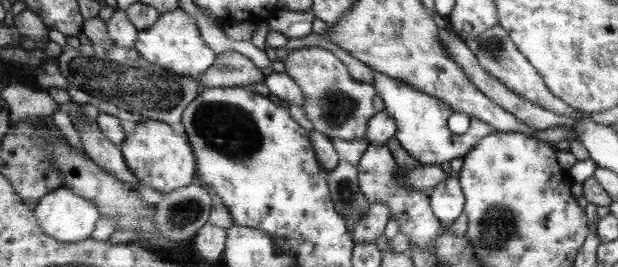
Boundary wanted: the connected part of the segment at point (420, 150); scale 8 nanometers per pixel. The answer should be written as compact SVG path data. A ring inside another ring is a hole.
M373 71L373 85L379 92L385 111L395 120L396 140L414 160L440 165L442 162L454 161L455 158L464 158L484 137L493 133L493 127L474 117L466 134L454 134L448 128L448 119L455 111L451 106L424 91L416 90L416 87L405 82L390 78L382 72Z

